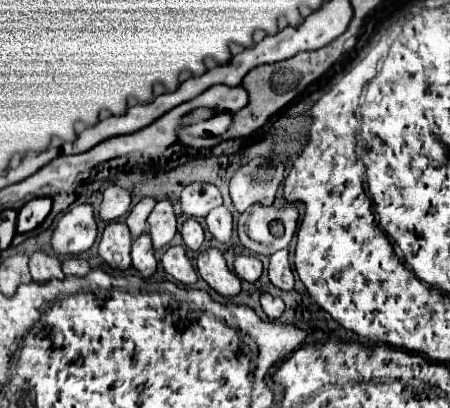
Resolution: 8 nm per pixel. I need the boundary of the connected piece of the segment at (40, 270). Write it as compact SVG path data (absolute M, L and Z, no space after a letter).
M43 250L33 252L33 256L29 258L29 270L35 282L45 282L51 278L63 278L63 270L61 270L61 262L57 256L51 256Z

